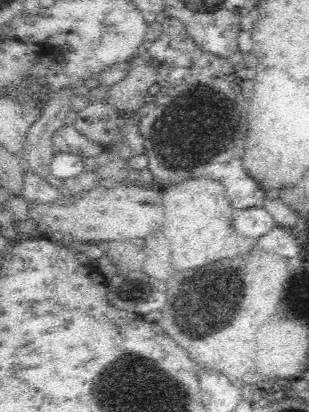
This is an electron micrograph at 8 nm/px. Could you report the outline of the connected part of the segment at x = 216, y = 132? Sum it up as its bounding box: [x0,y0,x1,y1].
[138,16,265,209]

